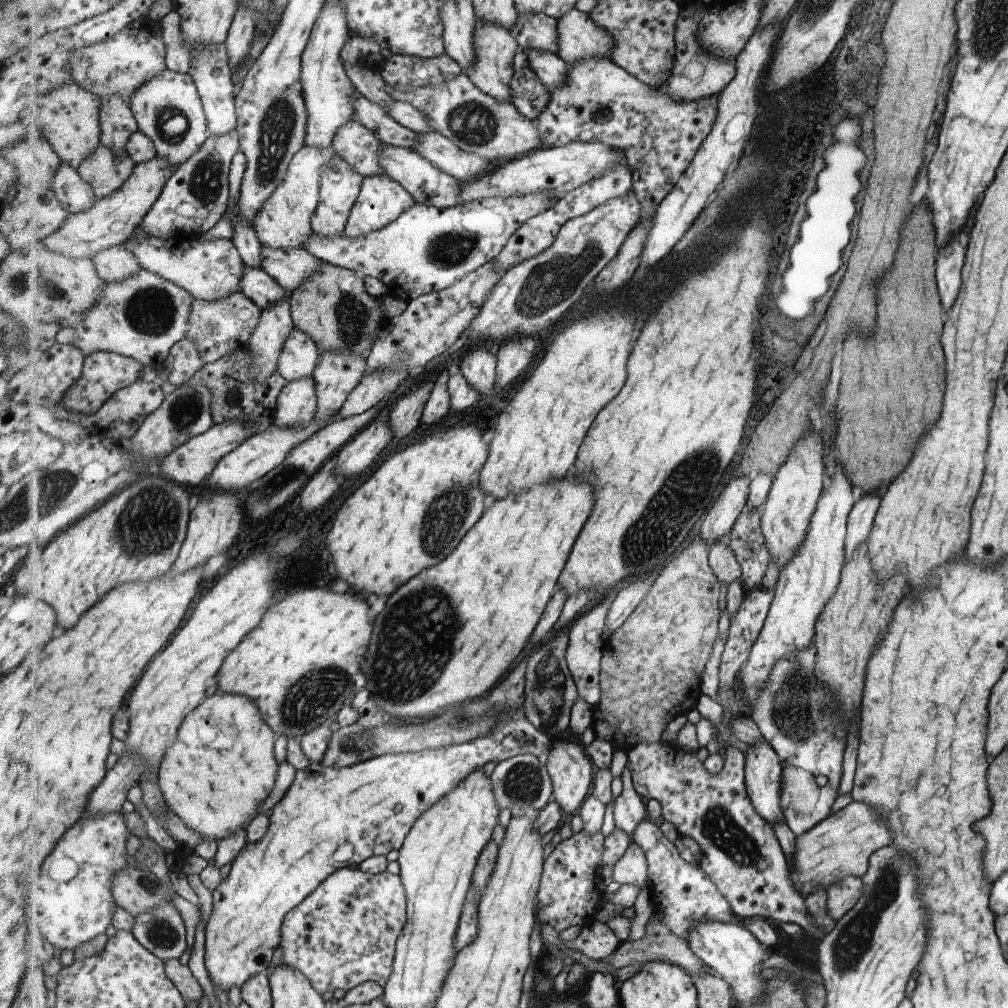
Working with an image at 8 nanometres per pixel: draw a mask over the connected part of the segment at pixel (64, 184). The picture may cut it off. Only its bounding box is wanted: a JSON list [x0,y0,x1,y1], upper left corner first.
[51,163,98,213]

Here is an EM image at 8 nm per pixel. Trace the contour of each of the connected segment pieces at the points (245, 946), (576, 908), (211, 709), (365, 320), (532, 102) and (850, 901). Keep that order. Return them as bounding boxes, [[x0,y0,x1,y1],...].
[[206,660,554,991],[538,830,606,933],[157,691,280,842],[291,263,408,353],[512,50,550,121],[828,877,864,920]]

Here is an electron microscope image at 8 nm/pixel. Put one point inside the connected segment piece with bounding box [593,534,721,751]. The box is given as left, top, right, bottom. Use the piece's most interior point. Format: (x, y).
(654, 663)

